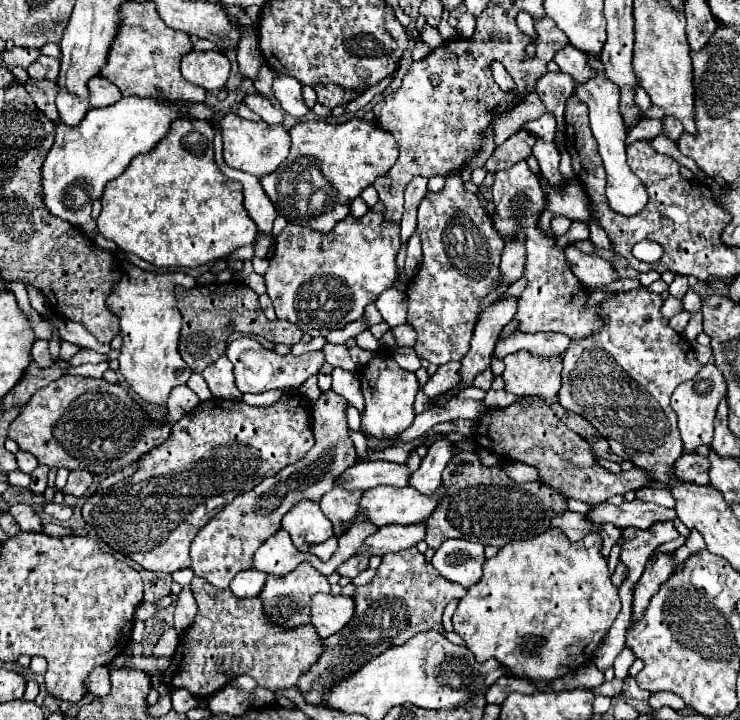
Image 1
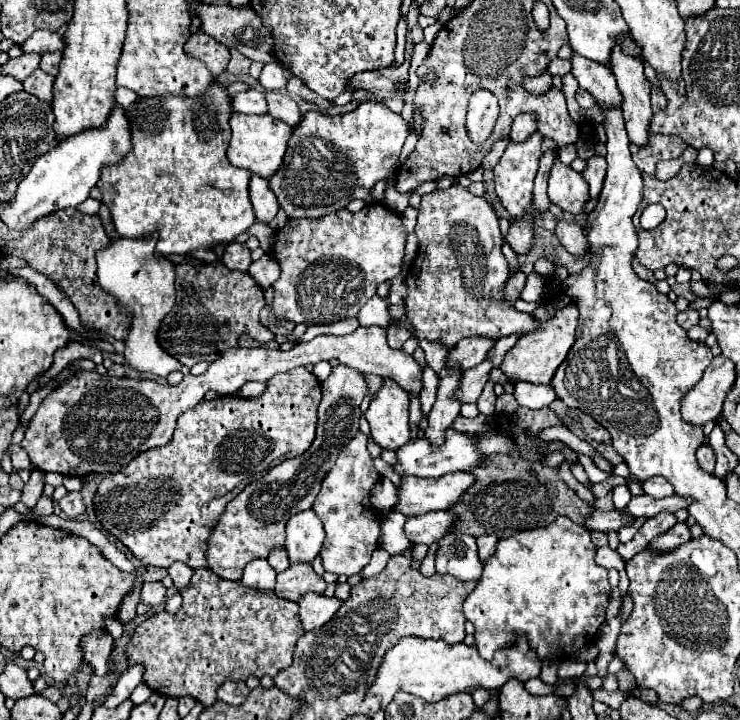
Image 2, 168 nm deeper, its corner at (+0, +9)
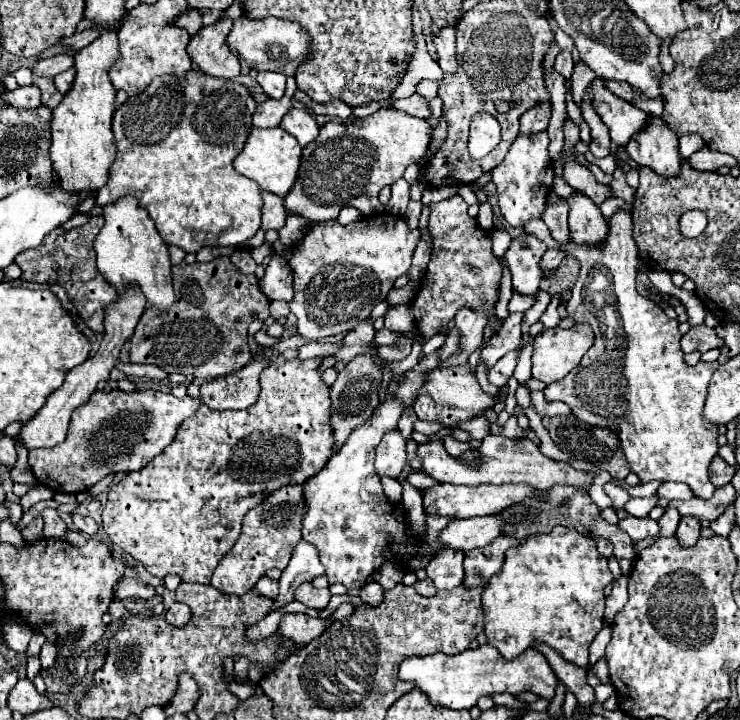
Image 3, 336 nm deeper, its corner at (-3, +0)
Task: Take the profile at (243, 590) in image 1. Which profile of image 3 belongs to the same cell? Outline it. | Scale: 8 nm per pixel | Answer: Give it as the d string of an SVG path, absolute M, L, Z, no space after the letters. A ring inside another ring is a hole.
M262 576L262 578L256 582L254 590L256 590L260 596L266 596L266 598L272 598L272 600L274 600L276 594L278 594L278 582L272 580L272 578L268 578L268 576Z

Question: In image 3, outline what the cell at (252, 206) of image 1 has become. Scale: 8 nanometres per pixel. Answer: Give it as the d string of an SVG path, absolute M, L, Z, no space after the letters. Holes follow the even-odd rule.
M262 192L262 230L280 230L286 222L286 210L282 204L282 198L272 192Z

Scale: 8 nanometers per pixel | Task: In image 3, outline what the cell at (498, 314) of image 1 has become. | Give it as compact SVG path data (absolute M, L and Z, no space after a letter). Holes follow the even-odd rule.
M524 234L516 240L512 240L504 258L508 260L508 266L512 270L512 286L516 292L520 292L520 294L538 292L538 284L542 278L538 262L540 262L544 250L548 250L548 248L532 234Z

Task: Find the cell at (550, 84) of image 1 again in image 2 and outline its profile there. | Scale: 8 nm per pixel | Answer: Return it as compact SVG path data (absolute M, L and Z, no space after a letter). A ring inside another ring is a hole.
M555 57L555 59L549 63L547 69L549 69L551 75L559 75L559 77L563 77L565 73L571 71L571 61L569 61L569 59L559 59L559 57Z

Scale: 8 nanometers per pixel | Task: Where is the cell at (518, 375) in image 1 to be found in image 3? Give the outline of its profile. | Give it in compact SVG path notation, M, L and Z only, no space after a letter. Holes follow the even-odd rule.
M584 324L572 328L552 328L538 334L532 342L532 378L552 384L562 380L592 346L592 330Z

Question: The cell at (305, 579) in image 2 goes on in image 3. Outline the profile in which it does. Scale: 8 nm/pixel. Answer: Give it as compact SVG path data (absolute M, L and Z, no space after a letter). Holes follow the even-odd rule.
M304 582L302 586L296 588L294 592L294 600L310 606L310 608L326 608L330 602L330 590L318 590L312 586L312 582Z

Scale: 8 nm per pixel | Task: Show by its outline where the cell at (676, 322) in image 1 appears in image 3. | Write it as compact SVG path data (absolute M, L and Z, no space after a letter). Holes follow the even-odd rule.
M698 324L698 326L692 326L684 336L682 336L682 350L688 354L688 352L694 352L694 350L700 350L700 352L706 352L710 348L720 348L722 346L722 340L716 336L714 328L708 328L706 324Z

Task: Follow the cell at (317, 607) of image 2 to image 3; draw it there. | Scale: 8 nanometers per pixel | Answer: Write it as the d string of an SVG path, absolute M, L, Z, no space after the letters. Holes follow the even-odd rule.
M286 614L280 622L280 634L284 638L294 638L298 644L308 644L318 638L328 626L330 618L310 618L306 614Z

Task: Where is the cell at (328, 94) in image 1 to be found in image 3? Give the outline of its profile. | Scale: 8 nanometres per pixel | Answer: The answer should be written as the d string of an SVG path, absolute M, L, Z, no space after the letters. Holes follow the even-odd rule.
M412 94L410 98L404 98L404 100L396 100L392 104L392 108L400 110L400 112L406 112L414 118L428 118L430 116L430 110L428 110L428 100L422 98L420 94Z

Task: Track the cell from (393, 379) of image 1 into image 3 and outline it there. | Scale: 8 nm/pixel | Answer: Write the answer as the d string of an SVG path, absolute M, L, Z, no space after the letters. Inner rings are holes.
M392 430L384 434L382 442L376 446L376 472L380 476L392 476L398 478L408 464L406 454L406 440L400 434L400 430Z

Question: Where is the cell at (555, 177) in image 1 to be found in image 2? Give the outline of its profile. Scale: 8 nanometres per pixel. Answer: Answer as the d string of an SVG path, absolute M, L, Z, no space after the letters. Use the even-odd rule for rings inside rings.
M555 161L549 175L549 199L565 213L583 215L585 203L589 201L589 185L581 173Z

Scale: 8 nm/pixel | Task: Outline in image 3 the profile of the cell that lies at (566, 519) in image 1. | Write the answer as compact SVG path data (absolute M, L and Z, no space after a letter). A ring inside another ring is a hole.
M628 516L624 520L618 520L618 528L624 530L634 542L644 540L644 538L652 538L660 530L660 526L658 526L656 520L650 520L650 518L634 518L634 516Z

